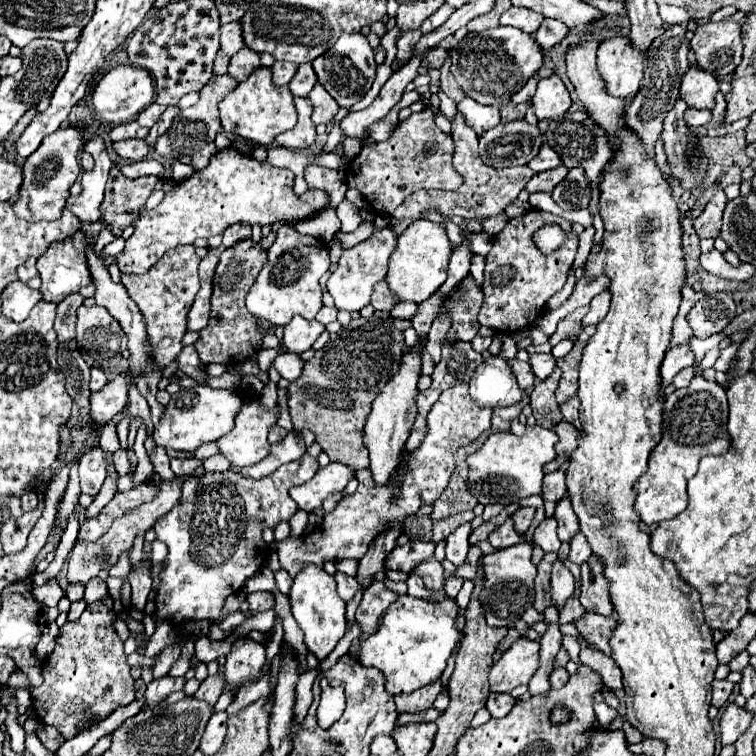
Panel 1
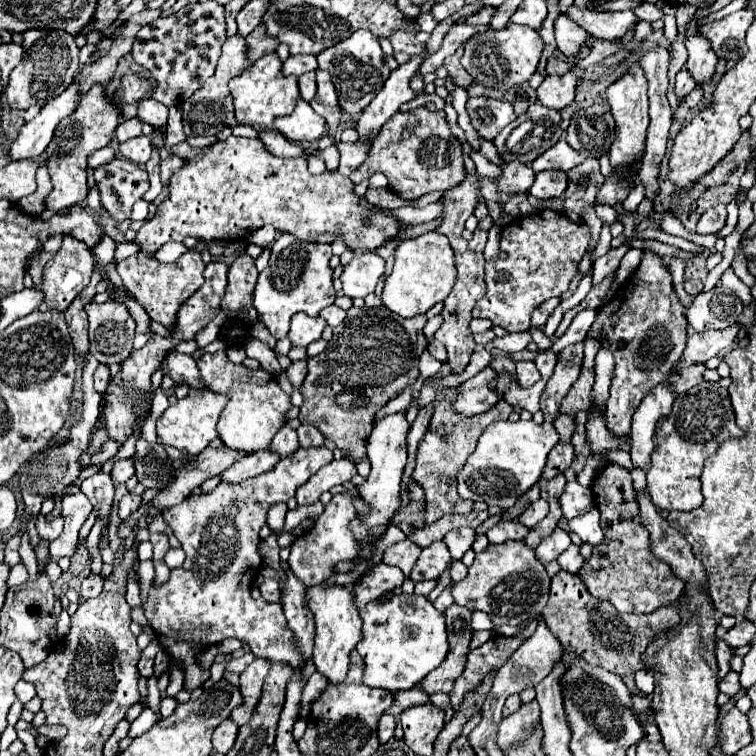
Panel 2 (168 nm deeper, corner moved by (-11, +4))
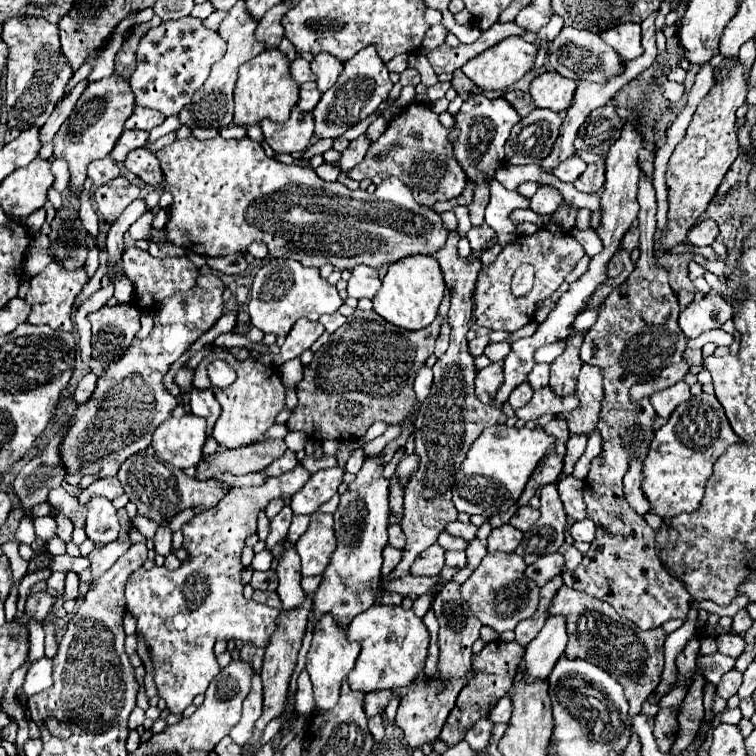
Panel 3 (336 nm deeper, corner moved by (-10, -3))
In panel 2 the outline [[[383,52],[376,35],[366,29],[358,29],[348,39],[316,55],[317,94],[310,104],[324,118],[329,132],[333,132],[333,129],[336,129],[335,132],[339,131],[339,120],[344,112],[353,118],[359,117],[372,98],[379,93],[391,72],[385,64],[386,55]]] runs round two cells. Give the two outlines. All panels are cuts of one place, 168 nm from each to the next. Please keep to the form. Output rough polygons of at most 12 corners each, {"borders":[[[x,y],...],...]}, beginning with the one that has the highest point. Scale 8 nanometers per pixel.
{"borders":[[[376,35],[316,55],[342,111],[362,114],[388,79]],[[316,69],[317,94],[311,107],[326,121],[329,132],[339,131],[337,90],[327,71]]]}

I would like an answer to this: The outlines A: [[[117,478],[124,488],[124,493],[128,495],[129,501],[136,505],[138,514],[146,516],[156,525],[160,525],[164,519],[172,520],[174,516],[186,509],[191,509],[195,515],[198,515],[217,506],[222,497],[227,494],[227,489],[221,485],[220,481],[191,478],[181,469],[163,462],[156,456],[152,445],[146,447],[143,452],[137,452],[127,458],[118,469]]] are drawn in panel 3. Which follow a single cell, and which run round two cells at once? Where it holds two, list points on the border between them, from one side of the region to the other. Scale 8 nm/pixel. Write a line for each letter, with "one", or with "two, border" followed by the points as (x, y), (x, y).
A: one

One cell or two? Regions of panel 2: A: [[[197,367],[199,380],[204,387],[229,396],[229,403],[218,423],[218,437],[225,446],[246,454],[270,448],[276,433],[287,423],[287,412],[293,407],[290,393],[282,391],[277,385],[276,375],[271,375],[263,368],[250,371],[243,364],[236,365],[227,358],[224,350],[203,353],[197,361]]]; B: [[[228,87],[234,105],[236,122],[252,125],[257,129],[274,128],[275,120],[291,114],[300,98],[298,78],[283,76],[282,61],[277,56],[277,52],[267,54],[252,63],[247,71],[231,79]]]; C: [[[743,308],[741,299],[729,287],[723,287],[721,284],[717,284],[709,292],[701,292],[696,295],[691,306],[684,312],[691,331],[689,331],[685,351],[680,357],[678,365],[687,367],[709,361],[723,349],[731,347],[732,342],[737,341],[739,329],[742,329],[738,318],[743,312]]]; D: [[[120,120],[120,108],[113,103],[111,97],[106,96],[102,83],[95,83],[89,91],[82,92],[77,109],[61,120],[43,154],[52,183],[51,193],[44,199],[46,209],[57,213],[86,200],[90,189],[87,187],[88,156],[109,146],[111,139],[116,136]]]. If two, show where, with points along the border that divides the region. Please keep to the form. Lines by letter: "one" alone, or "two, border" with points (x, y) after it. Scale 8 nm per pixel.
A: one
B: one
C: two, border (737, 322), (719, 329), (709, 329), (701, 332), (691, 331)
D: one

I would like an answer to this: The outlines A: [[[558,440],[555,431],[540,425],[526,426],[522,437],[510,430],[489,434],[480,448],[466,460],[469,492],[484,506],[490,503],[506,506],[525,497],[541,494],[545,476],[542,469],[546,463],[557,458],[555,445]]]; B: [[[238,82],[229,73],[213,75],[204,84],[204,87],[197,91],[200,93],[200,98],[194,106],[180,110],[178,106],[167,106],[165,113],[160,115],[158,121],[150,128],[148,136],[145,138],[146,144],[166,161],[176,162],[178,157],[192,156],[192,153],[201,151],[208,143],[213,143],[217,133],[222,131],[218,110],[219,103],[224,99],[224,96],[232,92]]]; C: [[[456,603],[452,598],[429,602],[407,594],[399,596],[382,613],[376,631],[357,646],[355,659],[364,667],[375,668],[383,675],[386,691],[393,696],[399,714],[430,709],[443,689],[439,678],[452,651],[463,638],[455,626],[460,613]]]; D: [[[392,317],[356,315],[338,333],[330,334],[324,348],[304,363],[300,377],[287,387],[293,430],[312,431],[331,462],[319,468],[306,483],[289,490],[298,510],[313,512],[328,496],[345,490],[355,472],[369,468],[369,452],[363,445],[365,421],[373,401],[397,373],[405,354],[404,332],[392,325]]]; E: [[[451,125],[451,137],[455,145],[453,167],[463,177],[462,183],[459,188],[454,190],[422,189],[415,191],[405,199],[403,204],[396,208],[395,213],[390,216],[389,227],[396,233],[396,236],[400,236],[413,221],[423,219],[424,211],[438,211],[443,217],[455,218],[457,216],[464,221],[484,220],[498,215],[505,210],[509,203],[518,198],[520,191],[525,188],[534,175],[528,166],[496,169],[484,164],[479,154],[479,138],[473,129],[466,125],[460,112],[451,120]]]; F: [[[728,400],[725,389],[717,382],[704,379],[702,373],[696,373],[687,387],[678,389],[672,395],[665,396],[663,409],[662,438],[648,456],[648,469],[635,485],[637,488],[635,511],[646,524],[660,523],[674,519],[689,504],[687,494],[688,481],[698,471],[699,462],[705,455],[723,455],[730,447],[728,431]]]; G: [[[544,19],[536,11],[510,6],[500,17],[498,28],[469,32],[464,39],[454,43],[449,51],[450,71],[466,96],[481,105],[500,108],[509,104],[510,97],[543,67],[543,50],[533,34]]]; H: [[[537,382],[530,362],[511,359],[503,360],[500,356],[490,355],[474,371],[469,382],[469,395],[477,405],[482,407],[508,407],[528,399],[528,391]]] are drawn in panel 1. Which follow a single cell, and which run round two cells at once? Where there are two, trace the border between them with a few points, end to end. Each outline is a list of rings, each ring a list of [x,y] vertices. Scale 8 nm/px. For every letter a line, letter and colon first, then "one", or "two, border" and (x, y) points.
A: one
B: two, border (179, 110), (173, 116), (167, 129), (155, 141), (153, 148)
C: two, border (439, 679), (409, 693), (398, 693), (393, 696)
D: two, border (331, 462), (341, 462), (355, 471)
E: one
F: one
G: two, border (500, 26), (514, 26), (526, 33), (532, 34)
H: two, border (507, 361), (508, 367), (515, 376), (516, 383), (527, 391)

